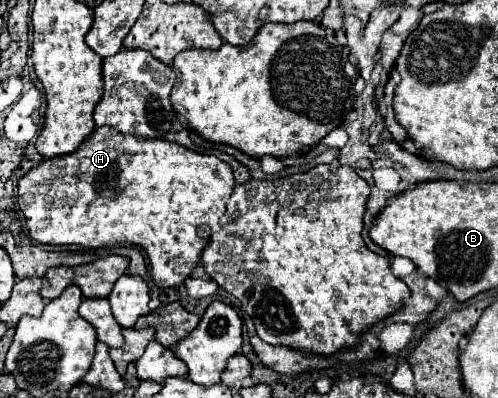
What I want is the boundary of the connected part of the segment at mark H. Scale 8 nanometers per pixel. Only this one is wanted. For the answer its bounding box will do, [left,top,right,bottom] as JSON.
[18,126,234,288]

